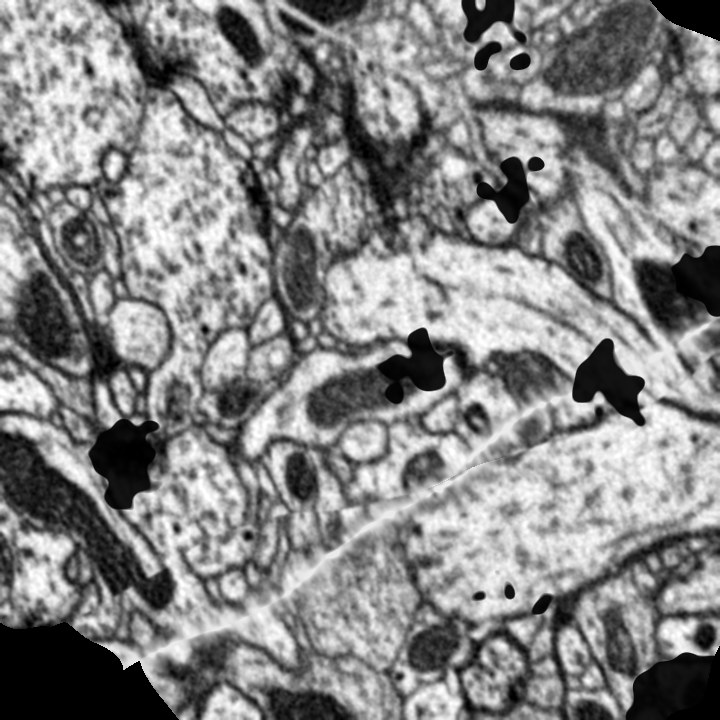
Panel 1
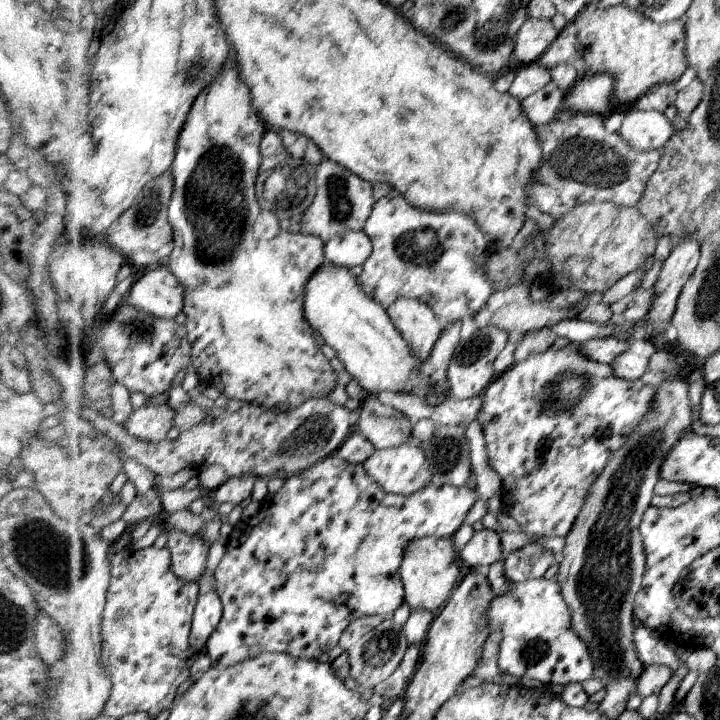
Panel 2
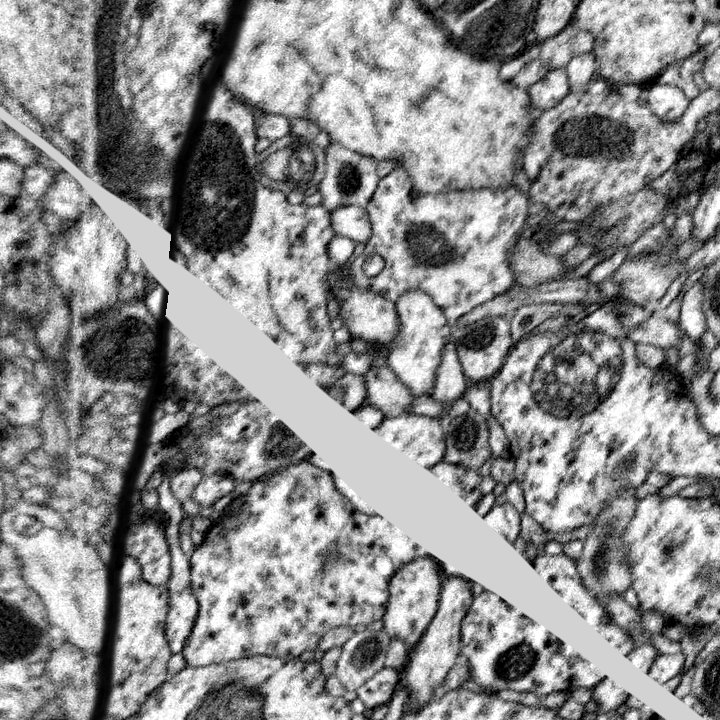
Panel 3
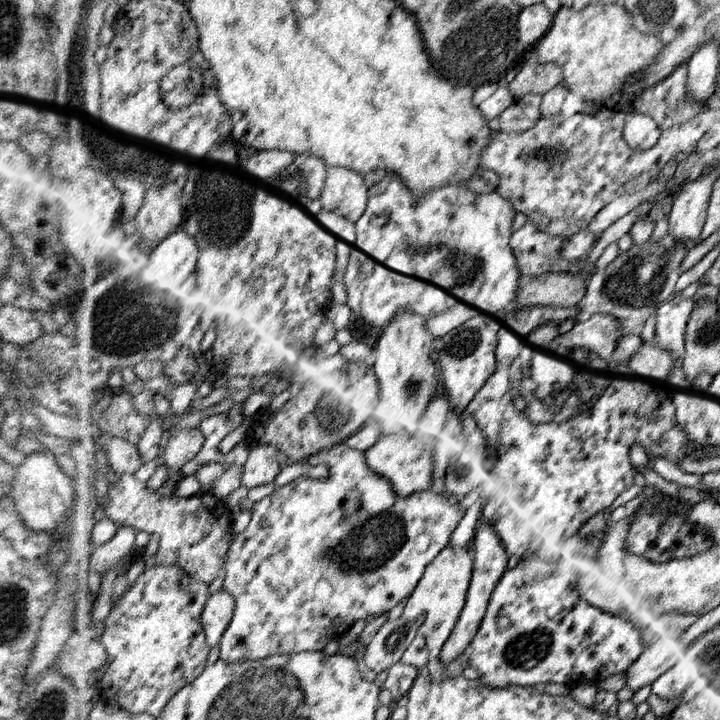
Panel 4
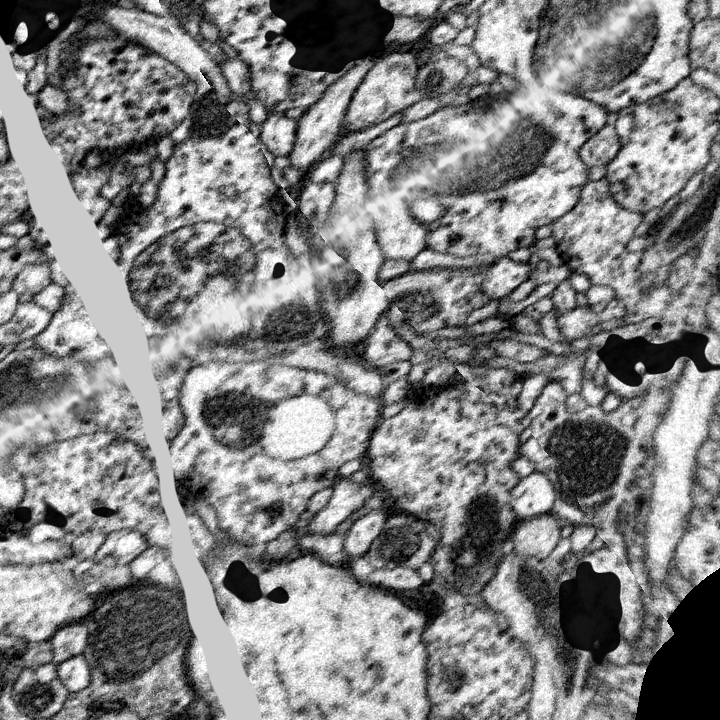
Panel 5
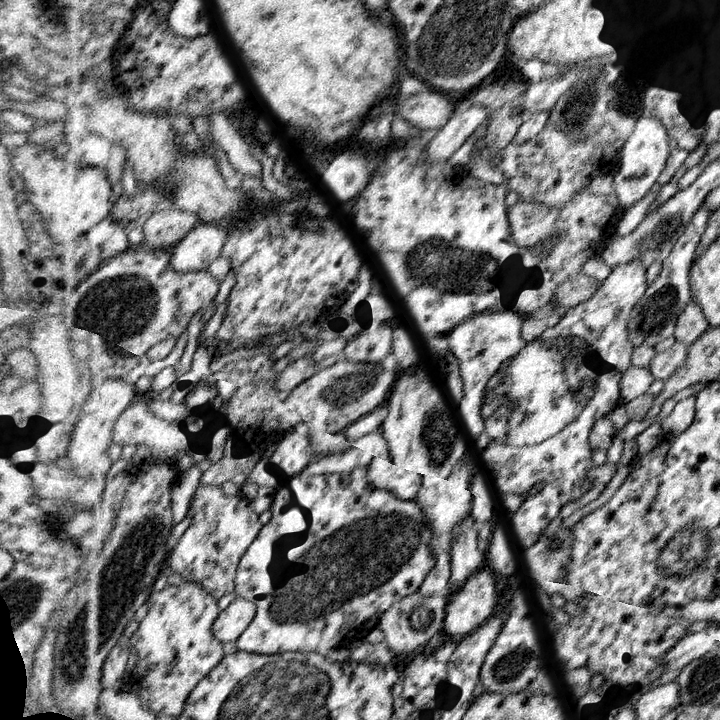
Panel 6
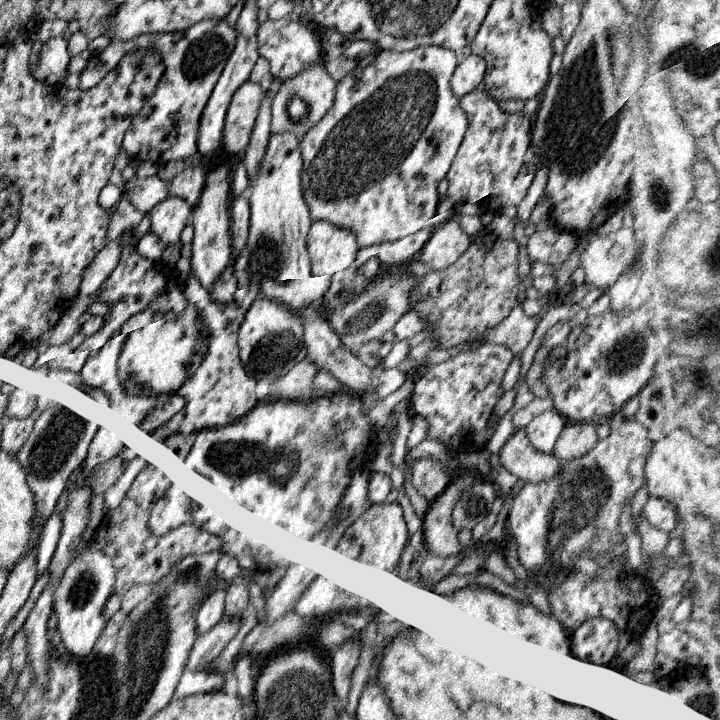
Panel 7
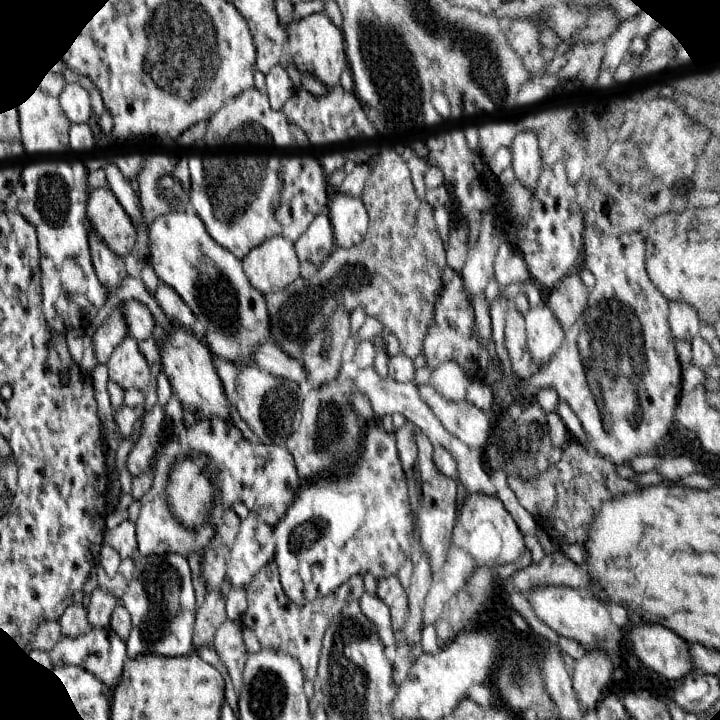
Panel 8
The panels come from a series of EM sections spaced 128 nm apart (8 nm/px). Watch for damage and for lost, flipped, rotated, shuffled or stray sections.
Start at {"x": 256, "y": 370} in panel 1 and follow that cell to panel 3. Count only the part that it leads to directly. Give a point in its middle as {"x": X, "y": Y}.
{"x": 384, "y": 392}

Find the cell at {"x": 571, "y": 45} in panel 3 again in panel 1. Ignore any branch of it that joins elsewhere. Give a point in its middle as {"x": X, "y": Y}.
{"x": 545, "y": 692}

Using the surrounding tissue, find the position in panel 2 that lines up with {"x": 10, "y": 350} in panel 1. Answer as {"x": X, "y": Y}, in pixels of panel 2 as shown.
{"x": 508, "y": 660}

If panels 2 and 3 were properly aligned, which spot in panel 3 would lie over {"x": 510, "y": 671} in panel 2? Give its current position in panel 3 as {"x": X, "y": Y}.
{"x": 495, "y": 682}

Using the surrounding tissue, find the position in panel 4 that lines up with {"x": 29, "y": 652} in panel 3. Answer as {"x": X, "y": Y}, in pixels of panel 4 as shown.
{"x": 26, "y": 643}

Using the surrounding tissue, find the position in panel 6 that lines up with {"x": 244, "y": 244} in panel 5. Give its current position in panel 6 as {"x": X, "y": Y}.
{"x": 495, "y": 435}

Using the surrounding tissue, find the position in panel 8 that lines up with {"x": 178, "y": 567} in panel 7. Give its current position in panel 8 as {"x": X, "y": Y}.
{"x": 335, "y": 627}

